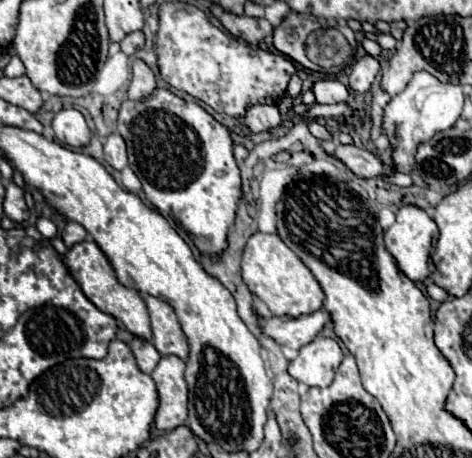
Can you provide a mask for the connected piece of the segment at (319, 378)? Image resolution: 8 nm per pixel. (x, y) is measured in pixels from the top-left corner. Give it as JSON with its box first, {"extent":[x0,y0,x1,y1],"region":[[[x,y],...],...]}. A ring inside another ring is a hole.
{"extent":[288,337,342,387],"region":[[[316,337],[304,345],[298,357],[290,363],[288,373],[300,383],[314,387],[328,387],[334,381],[334,373],[342,361],[340,345],[330,337]]]}

